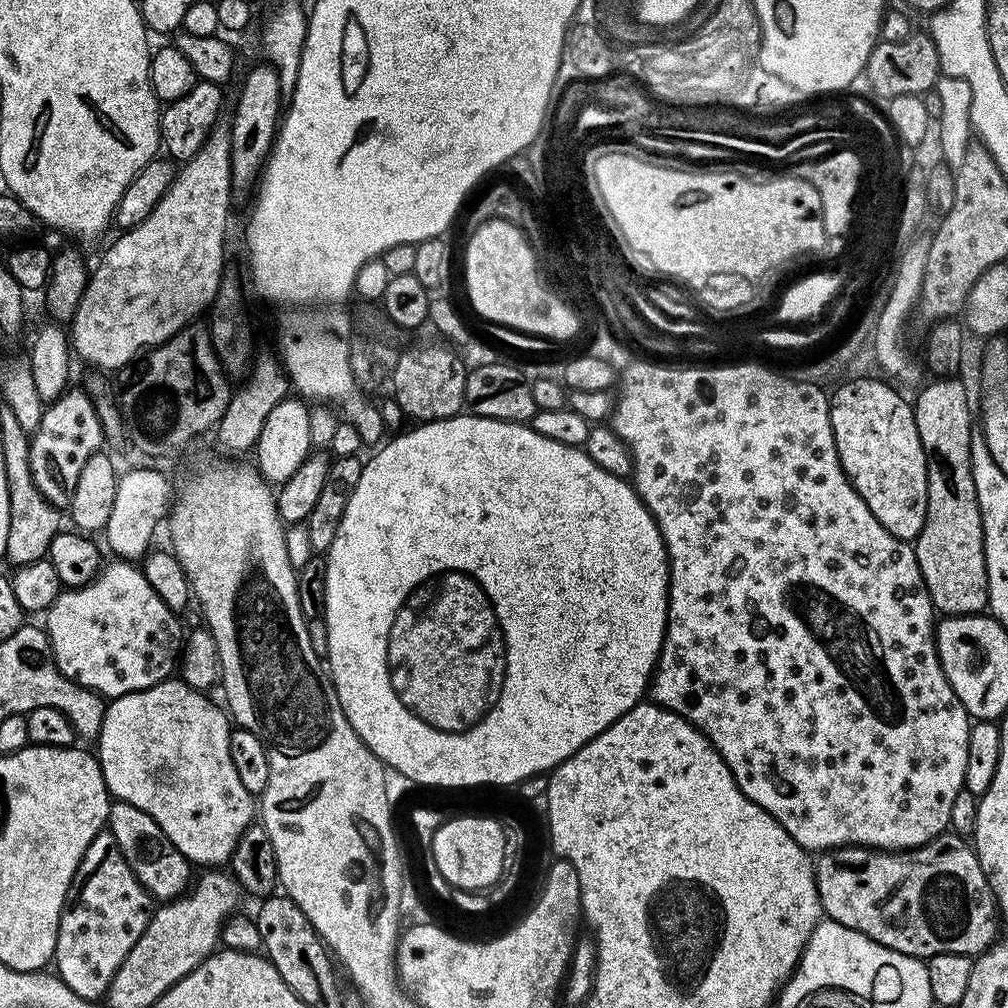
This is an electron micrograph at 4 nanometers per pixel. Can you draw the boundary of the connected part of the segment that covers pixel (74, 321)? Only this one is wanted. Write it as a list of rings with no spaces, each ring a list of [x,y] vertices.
[[[227,119],[217,120],[216,125],[210,130],[206,142],[195,152],[193,156],[187,157],[183,161],[184,165],[179,165],[176,177],[173,178],[172,184],[164,191],[164,196],[150,210],[150,214],[138,226],[129,228],[119,233],[120,237],[109,246],[104,252],[104,257],[91,269],[88,277],[88,285],[82,294],[82,302],[78,302],[78,310],[72,315],[70,321],[70,344],[76,352],[85,360],[93,369],[109,370],[108,368],[120,368],[124,370],[129,367],[141,354],[164,344],[174,334],[181,332],[187,324],[193,323],[197,319],[196,315],[200,311],[207,309],[212,303],[212,299],[218,294],[218,286],[223,278],[226,265],[224,265],[224,239],[228,236],[228,211],[232,208],[232,196],[234,189],[232,187],[232,171],[230,170],[230,150],[232,149],[232,125]]]

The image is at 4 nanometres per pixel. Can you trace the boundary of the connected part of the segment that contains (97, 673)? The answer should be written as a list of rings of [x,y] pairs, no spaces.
[[[113,559],[113,564],[105,563],[100,571],[96,573],[96,578],[90,581],[89,584],[84,584],[80,588],[69,588],[61,591],[58,599],[48,607],[46,615],[43,617],[42,624],[48,634],[50,642],[50,650],[52,651],[52,660],[58,666],[58,670],[66,678],[70,678],[70,682],[74,682],[78,686],[88,688],[91,692],[97,692],[99,696],[105,698],[115,698],[125,696],[131,692],[138,690],[146,690],[155,684],[161,684],[164,680],[169,679],[177,671],[178,661],[181,659],[182,649],[182,632],[180,634],[180,616],[175,611],[172,611],[170,606],[166,606],[166,602],[162,600],[154,592],[154,587],[150,586],[149,582],[144,577],[144,573],[137,567],[135,563],[123,560]]]

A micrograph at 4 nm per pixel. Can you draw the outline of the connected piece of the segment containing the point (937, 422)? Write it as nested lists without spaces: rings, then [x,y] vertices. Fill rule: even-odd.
[[[932,378],[928,385],[914,396],[915,425],[927,458],[926,522],[919,538],[914,541],[918,566],[926,582],[932,607],[941,615],[979,615],[988,605],[988,575],[984,554],[982,518],[974,490],[974,474],[970,470],[972,453],[972,408],[968,405],[968,392],[959,378]]]

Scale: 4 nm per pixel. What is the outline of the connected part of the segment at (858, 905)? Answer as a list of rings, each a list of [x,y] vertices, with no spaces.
[[[955,830],[944,832],[941,836],[935,836],[930,842],[926,842],[917,848],[907,850],[879,850],[863,848],[860,845],[848,845],[842,848],[828,849],[821,853],[814,862],[816,889],[819,892],[819,900],[823,915],[847,929],[858,930],[864,933],[874,942],[886,946],[890,950],[898,950],[898,954],[916,956],[919,960],[927,961],[938,954],[962,954],[973,958],[982,955],[996,943],[1001,935],[1000,907],[996,905],[994,894],[990,890],[990,882],[986,882],[986,874],[982,874],[982,866],[978,866],[976,849],[967,839],[963,840]]]

